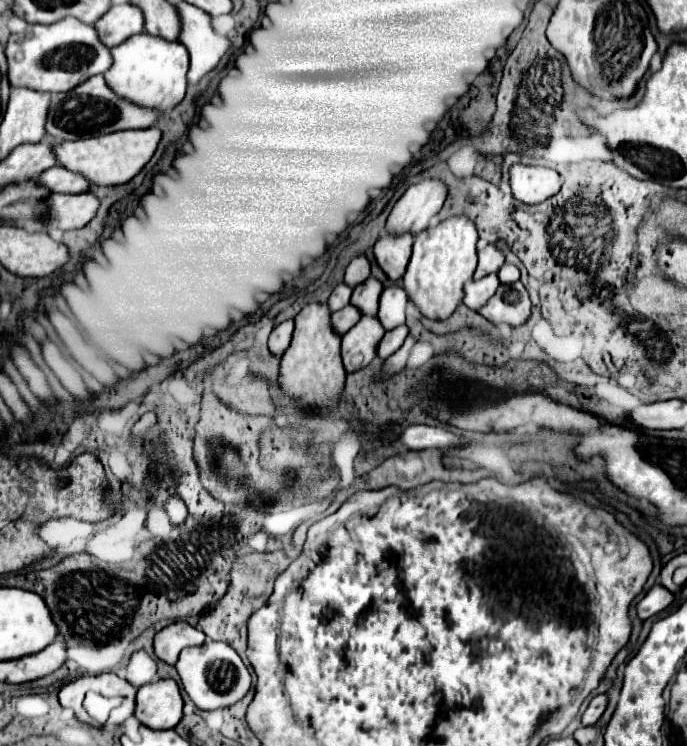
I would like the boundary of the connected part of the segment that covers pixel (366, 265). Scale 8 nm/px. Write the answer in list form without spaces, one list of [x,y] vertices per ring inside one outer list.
[[[356,256],[348,268],[346,268],[346,276],[344,276],[344,284],[348,284],[350,288],[362,284],[366,278],[370,276],[370,262],[366,260],[366,256]]]

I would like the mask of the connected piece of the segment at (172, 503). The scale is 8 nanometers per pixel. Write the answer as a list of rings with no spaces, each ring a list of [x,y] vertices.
[[[172,494],[172,496],[166,500],[166,512],[168,512],[168,516],[170,516],[170,520],[172,520],[174,524],[182,524],[184,518],[186,518],[186,514],[188,514],[184,502],[182,502],[176,494]]]

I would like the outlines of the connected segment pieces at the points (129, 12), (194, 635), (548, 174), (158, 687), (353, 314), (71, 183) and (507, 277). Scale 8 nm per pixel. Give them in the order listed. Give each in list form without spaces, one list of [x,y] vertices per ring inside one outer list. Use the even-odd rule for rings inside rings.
[[[120,4],[112,6],[96,24],[94,24],[100,40],[112,48],[122,44],[134,34],[144,32],[144,16],[140,8],[132,4]]]
[[[178,620],[178,622],[162,628],[154,636],[154,654],[158,656],[158,660],[162,660],[166,664],[176,664],[182,648],[200,646],[200,644],[204,644],[204,640],[206,640],[206,636],[202,630],[190,626],[188,622]]]
[[[516,164],[510,170],[512,194],[524,204],[540,204],[560,192],[562,184],[558,178],[558,172],[552,168]]]
[[[174,680],[144,684],[136,696],[136,718],[152,730],[170,730],[182,720],[182,696]]]
[[[348,304],[332,314],[330,326],[334,328],[334,332],[340,332],[340,336],[344,336],[344,332],[348,332],[358,320],[360,320],[360,312]]]
[[[48,168],[48,172],[42,172],[38,176],[38,184],[48,188],[48,192],[56,194],[80,194],[88,190],[88,180],[82,176],[76,176],[76,172],[68,172],[66,168]]]
[[[504,264],[504,266],[500,268],[500,272],[498,272],[498,278],[500,278],[502,284],[512,284],[512,282],[516,282],[516,280],[520,278],[520,272],[518,272],[518,268],[512,266],[512,264]]]

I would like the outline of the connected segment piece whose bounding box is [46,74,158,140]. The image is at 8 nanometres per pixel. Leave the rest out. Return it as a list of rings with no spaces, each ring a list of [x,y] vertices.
[[[92,76],[84,84],[78,84],[70,92],[52,94],[48,118],[46,118],[46,134],[50,134],[56,140],[76,140],[76,138],[92,138],[100,134],[110,134],[118,130],[130,130],[130,128],[150,128],[156,124],[158,112],[152,112],[148,108],[140,108],[136,104],[128,104],[126,100],[120,100],[106,84],[104,76]]]

